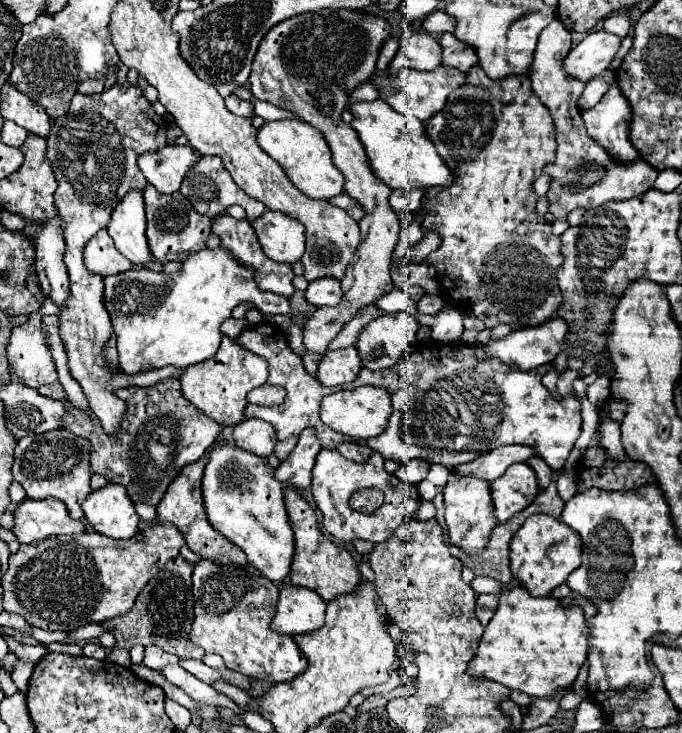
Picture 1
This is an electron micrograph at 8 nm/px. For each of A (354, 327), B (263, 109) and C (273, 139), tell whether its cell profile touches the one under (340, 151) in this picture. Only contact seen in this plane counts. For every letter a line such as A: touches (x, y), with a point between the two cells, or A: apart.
A: touches (347, 322)
B: touches (274, 105)
C: touches (327, 145)

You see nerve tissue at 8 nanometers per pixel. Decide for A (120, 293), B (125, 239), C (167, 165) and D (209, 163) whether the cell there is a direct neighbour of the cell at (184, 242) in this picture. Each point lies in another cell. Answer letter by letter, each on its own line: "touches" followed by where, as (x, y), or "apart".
A: touches (193, 253)
B: touches (145, 227)
C: touches (159, 191)
D: touches (193, 205)

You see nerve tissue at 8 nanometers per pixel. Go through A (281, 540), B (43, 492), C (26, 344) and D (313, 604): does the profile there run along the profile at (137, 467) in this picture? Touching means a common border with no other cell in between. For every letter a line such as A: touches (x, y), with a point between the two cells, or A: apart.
A: touches (212, 446)
B: touches (89, 445)
C: touches (46, 383)
D: apart

